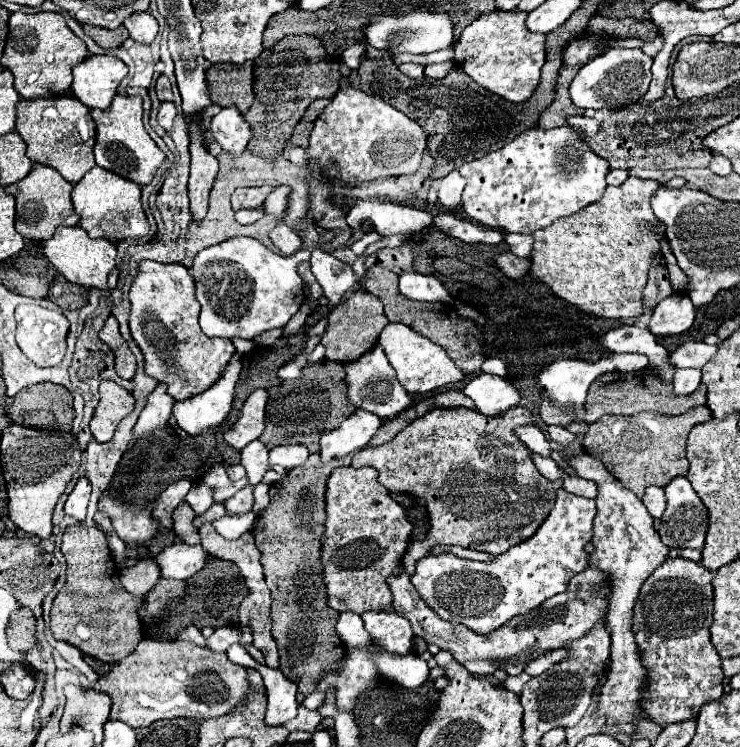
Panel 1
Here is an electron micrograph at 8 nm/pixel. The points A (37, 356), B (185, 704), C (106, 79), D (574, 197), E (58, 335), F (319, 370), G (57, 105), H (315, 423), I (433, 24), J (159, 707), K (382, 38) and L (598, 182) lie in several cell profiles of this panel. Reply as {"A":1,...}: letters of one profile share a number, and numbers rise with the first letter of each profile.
{"A":1,"B":2,"C":3,"D":4,"E":1,"F":5,"G":6,"H":5,"I":7,"J":2,"K":7,"L":4}

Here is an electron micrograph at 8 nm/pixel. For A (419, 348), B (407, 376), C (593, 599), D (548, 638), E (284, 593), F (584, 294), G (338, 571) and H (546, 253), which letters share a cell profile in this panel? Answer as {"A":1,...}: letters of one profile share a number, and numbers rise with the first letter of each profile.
{"A":1,"B":1,"C":2,"D":2,"E":3,"F":4,"G":5,"H":4}

